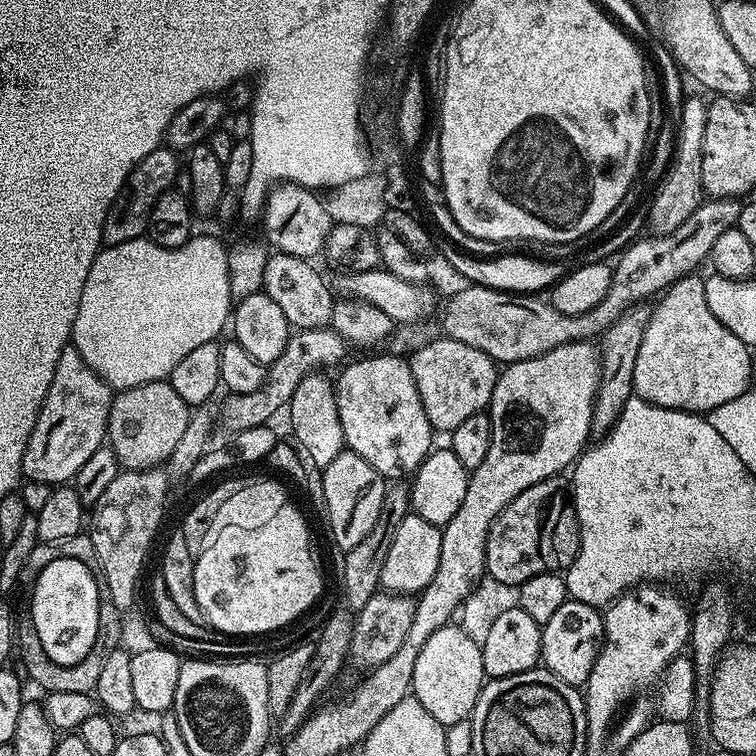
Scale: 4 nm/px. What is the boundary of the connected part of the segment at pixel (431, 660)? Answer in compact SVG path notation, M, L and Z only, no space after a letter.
M449 622L426 638L426 644L422 646L414 665L411 695L422 702L422 706L426 706L426 714L430 714L437 725L460 724L471 717L485 683L480 644L472 640L460 626Z

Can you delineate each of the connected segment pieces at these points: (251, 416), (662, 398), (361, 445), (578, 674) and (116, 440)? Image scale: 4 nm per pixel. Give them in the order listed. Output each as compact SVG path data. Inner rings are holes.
M332 327L302 328L291 333L286 348L274 362L267 365L264 382L258 390L250 394L232 394L224 404L224 424L232 434L243 434L251 428L257 428L271 421L275 412L283 413L294 398L294 390L298 390L298 382L302 378L328 370L331 364L339 365L350 351L348 341L343 340ZM341 359L341 360L340 360ZM340 360L340 361L339 361Z
M700 274L676 280L655 301L656 309L653 307L648 317L646 334L642 334L642 346L638 346L638 362L634 366L632 387L635 395L659 408L707 414L714 410L714 406L722 406L722 402L730 402L730 398L738 398L749 391L751 384L748 383L752 380L749 345L734 338L734 334L730 334L730 330L726 330L726 326L714 318L710 305L706 303L704 282L705 277Z
M383 355L368 356L365 360L354 361L353 364L345 363L339 369L339 371L341 370L340 377L335 377L334 387L338 418L342 422L345 445L354 454L358 454L363 460L370 462L370 466L374 466L374 470L378 470L380 476L396 482L399 481L396 480L399 476L411 477L420 467L421 462L427 458L428 453L433 451L434 430L426 418L422 398L416 389L411 363L402 356Z
M567 599L552 617L542 626L540 654L543 667L554 673L562 682L583 686L588 683L588 675L596 660L603 635L601 613L586 602Z
M155 380L117 391L113 396L116 397L107 405L110 418L106 440L121 465L128 470L139 470L167 461L187 430L190 417L190 405L178 396L178 390L168 380Z

